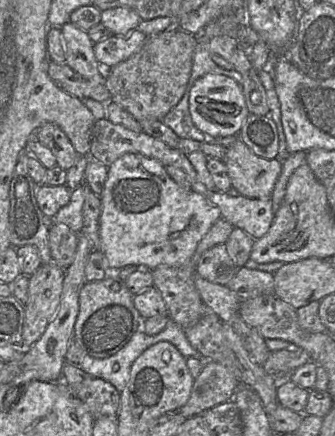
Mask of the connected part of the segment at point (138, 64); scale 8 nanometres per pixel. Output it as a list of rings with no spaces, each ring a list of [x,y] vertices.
[[[178,27],[148,36],[144,45],[130,58],[106,69],[106,86],[111,101],[120,105],[138,122],[162,121],[186,91],[197,46],[197,36]]]

